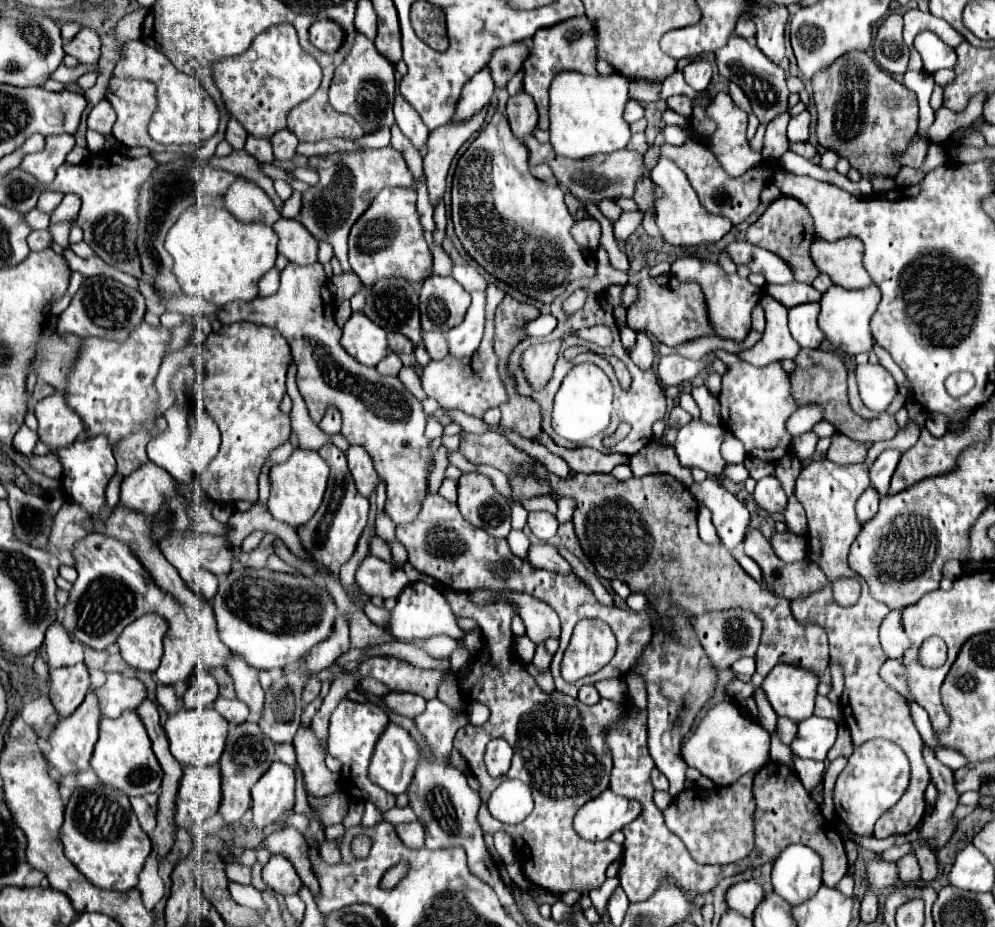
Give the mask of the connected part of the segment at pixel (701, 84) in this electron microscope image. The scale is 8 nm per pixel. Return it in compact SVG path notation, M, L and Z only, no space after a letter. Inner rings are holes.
M701 58L701 60L693 60L683 68L683 76L687 80L687 84L695 90L695 92L703 92L713 76L713 66L709 64L709 60Z

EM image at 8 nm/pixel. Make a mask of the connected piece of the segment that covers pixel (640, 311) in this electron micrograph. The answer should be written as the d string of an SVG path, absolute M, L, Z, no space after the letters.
M661 274L657 278L643 278L637 284L637 290L639 294L635 304L627 308L627 324L633 330L643 330L669 348L677 348L683 342L715 334L709 322L703 290L697 282L681 282L673 274Z

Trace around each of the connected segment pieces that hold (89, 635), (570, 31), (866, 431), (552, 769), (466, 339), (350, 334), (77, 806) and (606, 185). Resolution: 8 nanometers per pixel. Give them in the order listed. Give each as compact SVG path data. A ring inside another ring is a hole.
M89 534L89 538L83 538L75 546L75 560L75 570L79 572L79 578L75 580L69 594L63 626L79 642L95 650L103 650L117 640L117 636L127 624L141 618L143 614L157 612L167 620L169 626L163 641L163 660L155 670L157 682L163 686L175 686L179 682L185 682L191 676L193 668L199 664L199 654L191 640L183 606L179 606L169 594L161 592L153 584L149 574L143 570L139 560L131 554L131 550L115 538L103 534Z
M587 16L569 18L567 22L559 22L549 28L537 30L533 36L533 52L525 60L525 78L523 78L523 90L533 96L537 110L539 110L539 128L549 128L549 84L551 80L563 72L563 70L575 70L589 76L599 76L597 72L597 26Z
M803 348L799 358L795 360L797 370L791 374L791 386L795 394L795 400L799 400L801 406L819 402L825 408L825 418L835 424L837 432L849 436L851 440L863 440L863 442L877 442L877 440L891 440L897 434L897 422L889 414L881 414L873 420L865 420L857 416L848 400L848 370L845 370L845 364L831 352L823 350L807 350Z
M449 590L449 594L445 592L445 598L451 604L451 610L459 616L459 618L473 618L483 632L485 638L485 648L479 650L475 654L475 660L469 668L467 674L457 676L459 680L459 688L461 692L477 702L483 702L485 706L489 706L491 710L491 718L483 724L483 726L465 726L465 730L461 730L455 738L455 750L467 760L471 772L477 776L479 780L479 794L481 794L481 808L477 814L477 822L481 826L481 830L485 834L495 834L497 830L507 832L513 842L515 842L515 850L519 856L519 862L523 866L523 872L527 876L527 880L535 886L541 886L547 892L553 894L565 894L569 890L590 891L598 888L606 880L607 866L619 859L622 854L622 846L615 844L613 840L605 840L605 842L587 842L583 838L577 836L577 832L573 830L573 816L575 812L589 802L591 798L599 796L603 790L609 788L609 776L611 776L611 752L607 750L605 742L603 742L603 726L607 726L609 722L615 722L621 716L621 704L611 702L611 700L599 700L595 706L585 706L583 702L579 702L577 698L571 698L567 694L561 692L551 692L545 694L535 678L513 660L511 656L511 644L513 644L513 632L511 632L511 618L515 616L515 610L511 604L505 602L497 602L491 606L483 606L477 608L473 606L467 596L463 592L453 592ZM493 738L503 738L511 744L511 748L515 750L513 754L513 766L507 772L507 776L503 778L517 778L521 782L525 782L531 792L533 792L533 800L535 800L535 808L533 812L517 826L509 826L509 824L501 824L499 820L495 820L485 802L491 796L491 792L499 786L499 782L503 778L491 778L485 762L483 762L483 754L485 754L485 746L489 740Z
M471 292L471 306L465 314L465 320L447 332L449 354L463 358L473 354L479 348L485 328L485 292Z
M353 312L343 326L341 346L363 366L377 366L389 354L387 332L363 312Z
M109 786L75 790L71 794L59 838L65 846L65 856L93 886L103 890L123 892L135 888L137 876L151 852L151 842L137 824L129 798L117 794L117 790Z
M533 136L527 138L523 144L529 150L529 164L537 166L537 164L545 162L553 170L557 182L567 186L571 190L571 194L575 194L581 202L585 202L585 200L599 202L601 198L621 198L621 196L631 198L637 178L641 178L645 174L643 156L637 152L631 152L631 150L617 150L613 154L597 154L593 158L585 158L585 160L577 162L571 158L555 156L551 144L541 144ZM577 164L579 164L579 170L577 170Z

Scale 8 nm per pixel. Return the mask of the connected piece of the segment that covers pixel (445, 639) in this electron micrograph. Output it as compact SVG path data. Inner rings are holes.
M433 636L429 640L417 640L414 646L422 648L435 660L449 660L459 644L449 636Z

